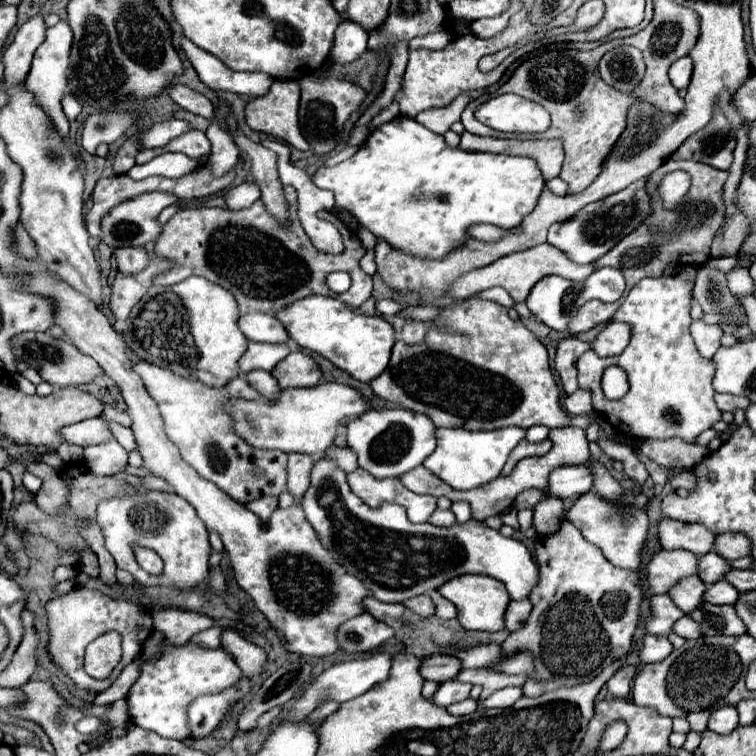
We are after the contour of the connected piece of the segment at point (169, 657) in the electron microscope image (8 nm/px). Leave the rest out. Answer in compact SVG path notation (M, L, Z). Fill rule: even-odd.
M164 640L160 646L160 656L152 662L142 662L140 666L140 676L126 696L128 716L136 726L144 730L152 730L164 738L184 740L192 736L186 716L188 706L202 694L224 692L240 678L242 670L222 648L202 648L192 640L182 646L174 646Z

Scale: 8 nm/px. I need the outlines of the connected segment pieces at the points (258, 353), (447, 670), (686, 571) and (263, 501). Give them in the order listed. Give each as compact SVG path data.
M250 342L248 350L242 354L242 358L238 360L240 372L252 372L252 370L274 370L274 366L278 362L282 362L290 352L290 346L268 346L268 344L258 344L258 342Z
M440 654L440 656L428 656L426 660L422 660L422 674L426 680L432 680L432 682L448 682L448 680L454 680L460 670L462 670L462 662L454 656L446 656L446 654Z
M662 550L646 566L646 586L652 594L666 594L682 578L698 574L698 556L688 550Z
M262 496L258 500L252 500L252 502L246 502L244 504L248 510L252 510L254 514L258 514L264 522L268 522L270 514L278 508L278 498L276 496Z

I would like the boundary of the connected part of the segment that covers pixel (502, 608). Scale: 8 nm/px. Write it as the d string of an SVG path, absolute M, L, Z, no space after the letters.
M460 576L452 582L446 582L440 586L440 594L448 600L452 600L458 606L458 622L464 630L480 630L480 632L498 632L504 630L504 614L510 604L510 596L506 592L506 586L494 578L488 576Z

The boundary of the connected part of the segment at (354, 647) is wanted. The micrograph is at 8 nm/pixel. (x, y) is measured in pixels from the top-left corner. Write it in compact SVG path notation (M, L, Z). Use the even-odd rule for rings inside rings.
M368 612L344 622L336 632L340 648L346 652L368 652L392 636L394 630Z

